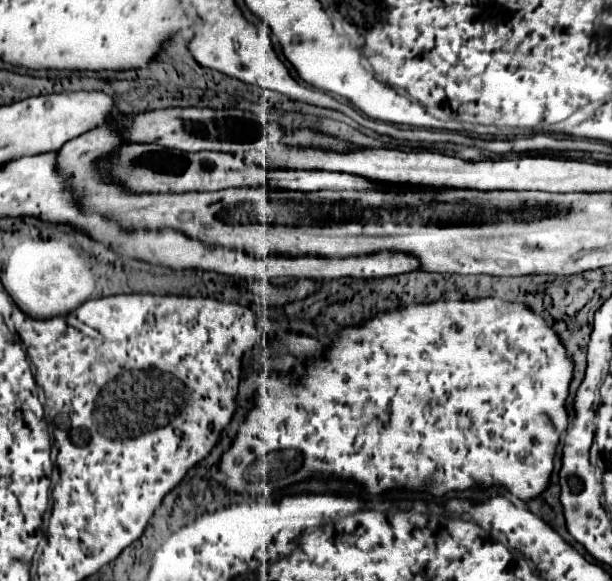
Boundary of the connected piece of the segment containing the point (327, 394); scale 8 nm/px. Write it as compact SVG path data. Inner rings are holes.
M479 299L479 301L437 301L429 305L407 305L385 315L371 319L365 327L345 329L339 337L331 341L331 349L325 357L311 361L305 369L305 377L291 383L285 375L263 373L259 377L257 407L247 415L245 425L239 427L237 439L231 449L221 457L221 471L227 475L225 485L239 493L263 493L269 497L273 491L303 481L311 475L335 475L359 481L362 489L369 495L381 496L395 488L413 491L427 491L438 498L447 491L465 491L473 483L503 485L513 497L527 501L539 495L549 485L549 475L553 471L553 455L559 443L561 431L567 429L565 397L573 377L573 363L567 357L565 347L551 329L551 325L533 315L525 305L505 303L499 299Z

